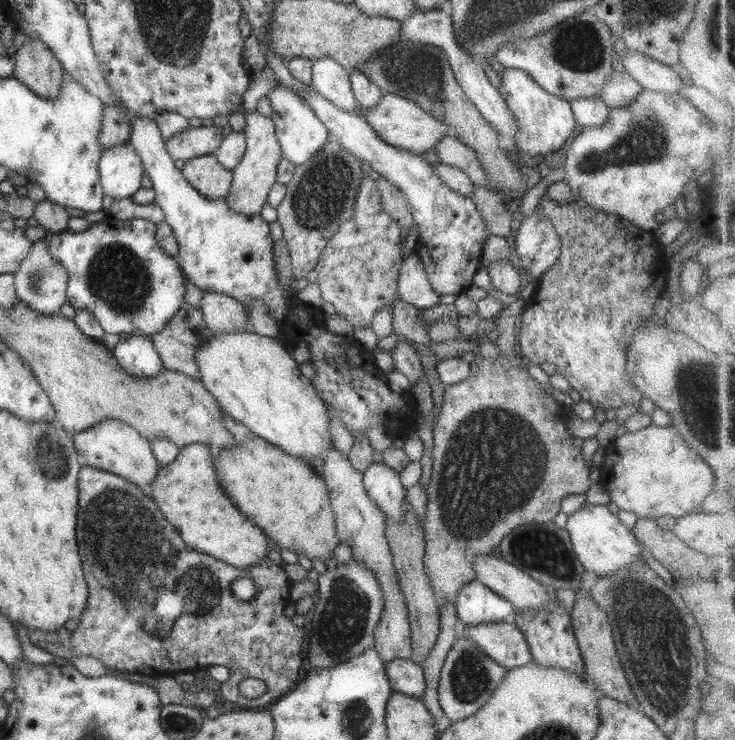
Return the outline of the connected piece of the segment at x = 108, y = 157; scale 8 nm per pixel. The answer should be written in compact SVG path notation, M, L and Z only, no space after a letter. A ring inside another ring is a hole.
M129 144L109 147L102 151L97 162L102 194L118 200L130 198L140 189L143 165Z

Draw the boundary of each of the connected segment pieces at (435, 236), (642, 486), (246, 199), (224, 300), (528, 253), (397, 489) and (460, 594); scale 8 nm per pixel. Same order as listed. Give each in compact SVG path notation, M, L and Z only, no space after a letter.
M308 87L307 92L295 91L295 95L301 97L301 101L311 109L334 141L355 158L367 162L371 170L401 190L417 227L416 253L431 290L441 296L464 293L472 285L473 274L481 265L481 249L487 238L485 223L469 196L457 194L441 183L431 164L421 159L420 155L382 142L361 113L345 112L333 106L312 87Z
M652 423L635 432L614 437L605 448L598 473L600 486L610 502L622 513L632 512L637 519L679 518L712 504L712 471L671 425Z
M257 111L244 113L245 129L242 134L245 138L245 152L237 166L231 170L232 179L227 196L224 197L229 210L235 214L260 214L262 206L266 203L267 192L275 184L276 170L282 158L279 144L274 134L274 125L269 117Z
M202 293L199 309L207 329L216 333L247 331L247 314L243 304L223 293Z
M534 212L521 221L514 240L515 252L521 260L521 270L539 281L547 269L558 260L561 242L549 219Z
M371 463L362 473L362 486L385 517L400 521L404 516L404 488L399 475L383 463Z
M471 580L457 590L453 606L457 619L463 626L512 621L518 614L510 602L477 580Z

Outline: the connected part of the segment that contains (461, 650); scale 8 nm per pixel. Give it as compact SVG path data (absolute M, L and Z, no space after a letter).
M459 635L448 650L440 670L437 694L441 710L451 723L468 717L489 700L503 676L503 667L497 665L491 657L487 657L471 639Z

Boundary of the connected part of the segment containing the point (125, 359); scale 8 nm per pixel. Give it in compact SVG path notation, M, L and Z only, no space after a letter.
M123 336L114 346L112 355L121 369L134 377L153 377L162 369L149 336Z

